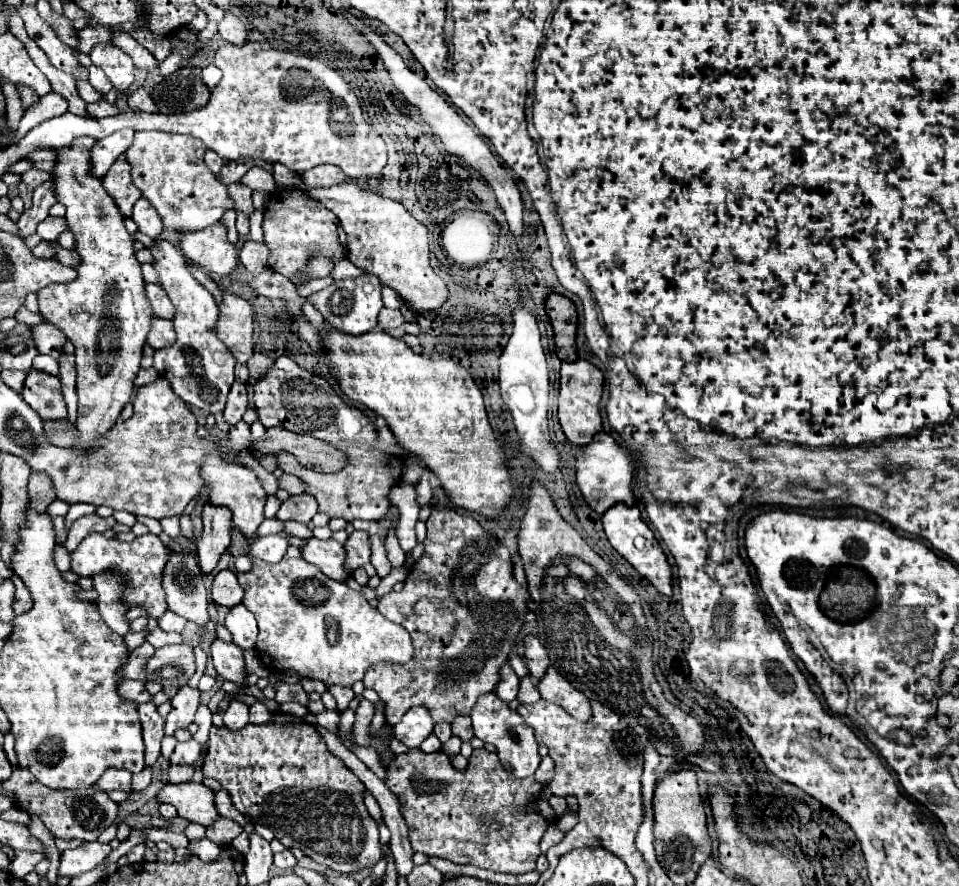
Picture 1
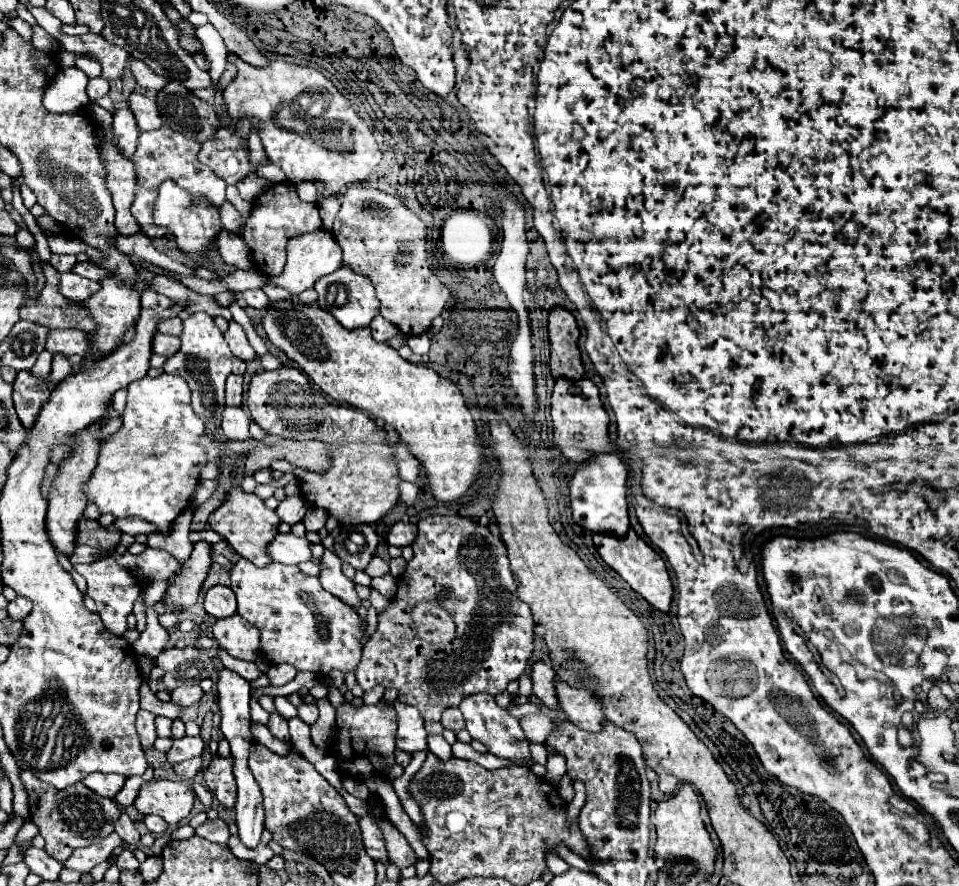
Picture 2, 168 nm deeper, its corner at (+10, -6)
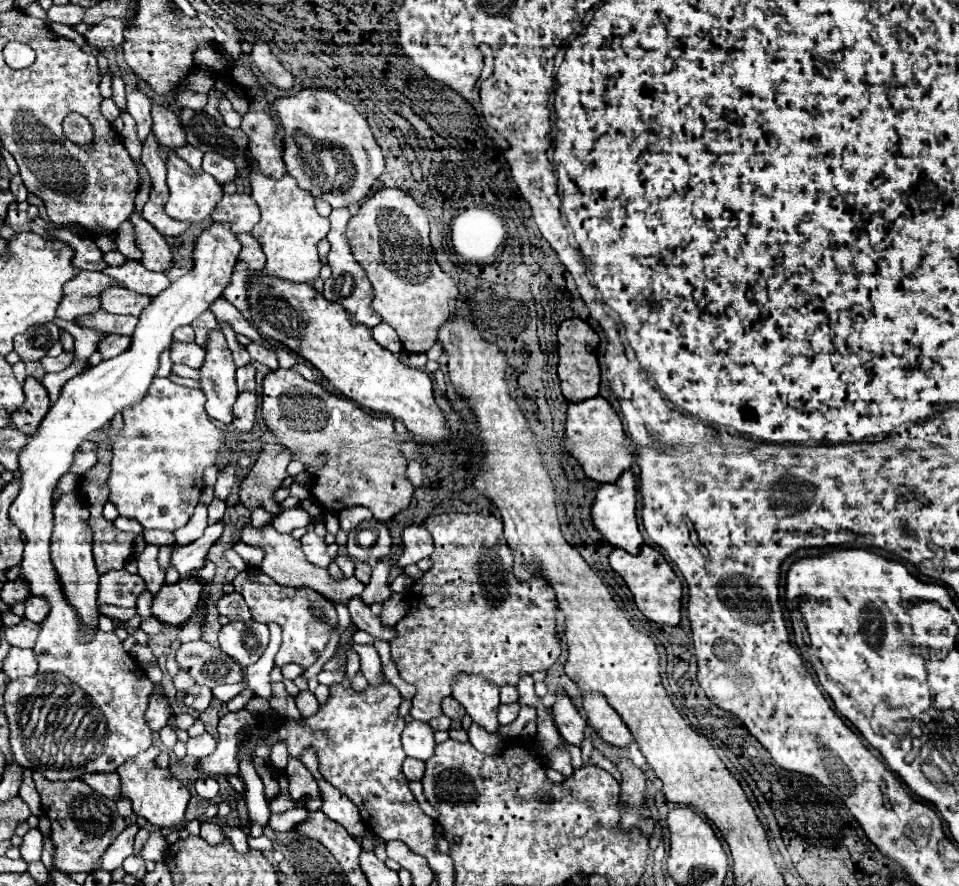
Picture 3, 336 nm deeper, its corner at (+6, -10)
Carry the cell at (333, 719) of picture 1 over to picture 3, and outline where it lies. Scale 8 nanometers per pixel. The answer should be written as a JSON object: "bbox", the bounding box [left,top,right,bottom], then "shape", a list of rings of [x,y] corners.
{"bbox":[296,690,320,718],"shape":[[[310,690],[300,692],[300,694],[296,696],[296,706],[298,706],[298,710],[300,710],[300,714],[302,714],[304,718],[314,716],[314,714],[318,712],[318,708],[320,708],[320,704],[318,704],[316,696],[314,696]]]}

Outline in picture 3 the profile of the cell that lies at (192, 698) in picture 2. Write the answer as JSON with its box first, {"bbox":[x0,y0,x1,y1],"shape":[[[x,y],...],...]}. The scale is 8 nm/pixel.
{"bbox":[174,670,194,694],"shape":[[[180,670],[180,672],[176,674],[176,678],[174,678],[174,686],[176,686],[176,690],[182,690],[182,692],[186,692],[186,694],[188,694],[188,692],[190,692],[190,688],[194,686],[194,680],[192,680],[186,672],[182,672],[182,670]]]}

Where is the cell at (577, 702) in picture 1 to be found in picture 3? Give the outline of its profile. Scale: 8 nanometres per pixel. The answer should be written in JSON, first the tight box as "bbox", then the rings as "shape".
{"bbox":[582,692,632,748],"shape":[[[582,692],[584,700],[584,712],[588,716],[590,726],[598,732],[598,736],[612,744],[626,748],[632,742],[632,734],[622,722],[622,718],[614,712],[614,708],[608,704],[604,694],[600,692]]]}

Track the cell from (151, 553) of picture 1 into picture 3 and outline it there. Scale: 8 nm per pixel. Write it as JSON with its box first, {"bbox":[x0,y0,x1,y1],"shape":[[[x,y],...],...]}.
{"bbox":[170,522,224,576],"shape":[[[222,522],[208,526],[202,538],[198,538],[198,540],[192,542],[192,544],[186,544],[186,546],[176,548],[176,550],[172,552],[172,556],[170,556],[170,564],[172,564],[182,576],[190,574],[192,570],[202,568],[210,544],[214,544],[214,542],[220,538],[222,530],[224,530],[224,524],[222,524]]]}

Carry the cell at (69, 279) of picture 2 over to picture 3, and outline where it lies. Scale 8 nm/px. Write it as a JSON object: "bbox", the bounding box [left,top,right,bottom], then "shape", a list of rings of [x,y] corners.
{"bbox":[100,286,150,316],"shape":[[[112,286],[100,292],[100,304],[102,310],[112,314],[132,314],[140,316],[140,312],[150,304],[150,296],[140,296],[138,292],[132,292],[128,288]]]}

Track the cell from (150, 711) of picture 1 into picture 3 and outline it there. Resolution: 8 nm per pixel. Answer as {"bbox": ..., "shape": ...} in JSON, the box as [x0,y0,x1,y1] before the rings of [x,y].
{"bbox":[144,692,170,732],"shape":[[[164,692],[162,694],[152,694],[146,716],[144,716],[148,728],[152,732],[160,732],[168,722],[168,714],[170,714],[170,702],[166,700]]]}

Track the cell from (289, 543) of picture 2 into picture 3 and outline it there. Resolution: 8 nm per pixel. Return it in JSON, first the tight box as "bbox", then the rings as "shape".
{"bbox":[302,532,332,568],"shape":[[[308,532],[302,536],[302,552],[306,556],[306,560],[314,566],[320,566],[320,568],[328,568],[328,564],[332,562],[330,556],[326,554],[326,542],[324,538],[316,536],[314,532]]]}

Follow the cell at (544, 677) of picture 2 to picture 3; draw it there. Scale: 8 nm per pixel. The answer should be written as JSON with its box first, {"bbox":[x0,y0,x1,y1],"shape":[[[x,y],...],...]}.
{"bbox":[552,690,586,746],"shape":[[[564,690],[556,692],[556,702],[552,706],[552,712],[554,712],[554,722],[556,722],[560,736],[564,736],[564,740],[568,740],[570,744],[580,746],[584,740],[586,720],[576,710],[576,706],[572,704],[572,700],[568,698]]]}

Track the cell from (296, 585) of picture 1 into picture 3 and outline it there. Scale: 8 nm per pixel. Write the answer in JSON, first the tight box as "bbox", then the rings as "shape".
{"bbox":[234,568,338,668],"shape":[[[246,568],[242,570],[234,582],[234,590],[244,596],[252,618],[256,622],[276,622],[282,628],[282,644],[276,654],[276,666],[284,664],[298,664],[302,668],[310,668],[320,654],[324,652],[330,636],[338,630],[338,616],[336,608],[330,600],[326,600],[320,592],[312,588],[292,588],[292,586],[280,586],[272,580],[266,580],[264,572],[260,568]]]}

